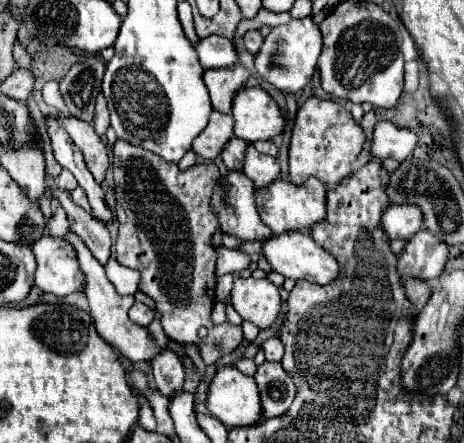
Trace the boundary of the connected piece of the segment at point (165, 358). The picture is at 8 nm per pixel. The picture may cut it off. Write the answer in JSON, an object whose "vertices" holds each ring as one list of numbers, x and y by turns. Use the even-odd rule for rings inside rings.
{"vertices":[[164,349,154,361,152,361,154,381,156,389,164,393,166,397,174,397,182,391,184,385,184,367,178,359,178,355,170,349]]}

